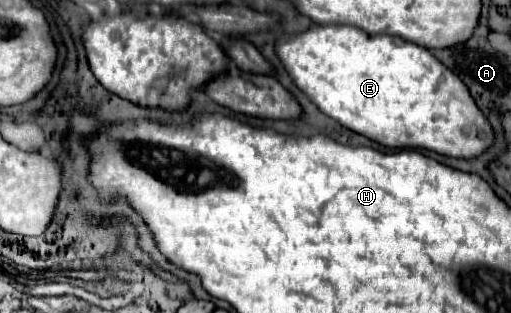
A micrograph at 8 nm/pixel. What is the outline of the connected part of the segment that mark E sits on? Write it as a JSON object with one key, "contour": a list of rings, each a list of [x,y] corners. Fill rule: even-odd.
{"contour":[[[313,26],[297,36],[283,36],[277,42],[277,56],[285,64],[293,82],[345,128],[367,136],[387,148],[423,148],[449,158],[471,160],[483,154],[495,140],[493,126],[473,102],[469,88],[437,58],[413,42],[397,36],[369,36],[353,26]]]}

